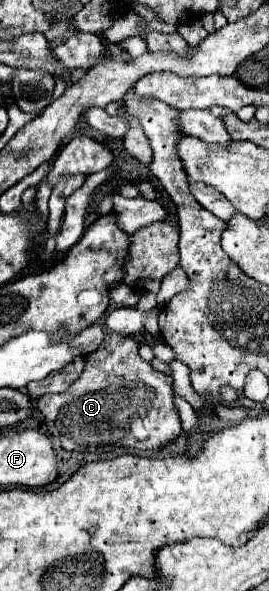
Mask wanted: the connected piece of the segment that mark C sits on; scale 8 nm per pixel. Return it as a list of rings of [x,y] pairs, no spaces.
[[[108,333],[102,347],[86,357],[86,367],[80,379],[74,381],[68,391],[56,395],[42,395],[36,405],[50,433],[60,439],[60,445],[66,451],[90,451],[108,445],[130,447],[136,451],[160,451],[182,435],[180,415],[174,405],[172,377],[154,371],[146,361],[142,361],[138,355],[138,343],[132,337],[116,333]]]

